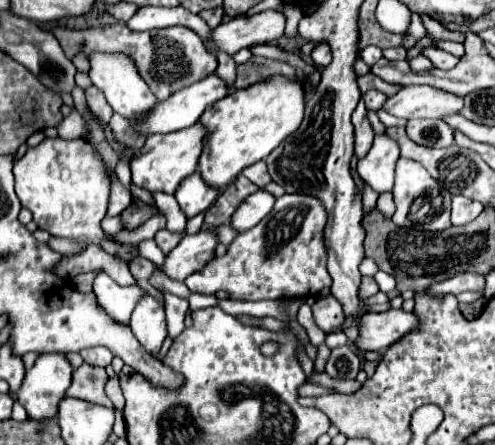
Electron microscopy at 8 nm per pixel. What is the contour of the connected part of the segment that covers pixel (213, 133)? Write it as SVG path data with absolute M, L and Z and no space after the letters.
M265 79L265 83L257 83L257 87L235 89L227 97L213 103L199 119L207 135L197 173L209 187L221 191L245 167L265 159L281 141L297 131L303 113L305 95L299 79Z

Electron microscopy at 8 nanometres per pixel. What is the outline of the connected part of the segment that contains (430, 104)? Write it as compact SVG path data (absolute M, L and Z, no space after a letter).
M405 85L387 99L383 109L403 119L445 119L457 115L463 105L463 97L455 93L431 85Z

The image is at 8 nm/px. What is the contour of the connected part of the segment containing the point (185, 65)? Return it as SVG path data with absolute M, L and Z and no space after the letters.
M125 23L85 29L85 31L53 25L51 33L57 37L59 45L63 47L69 59L81 49L83 41L87 43L83 49L85 55L89 55L89 51L109 51L109 53L117 51L117 53L125 53L133 57L137 63L137 69L141 71L141 77L147 81L151 93L159 101L167 99L173 91L179 91L181 87L189 87L191 83L213 75L217 69L217 57L209 55L209 51L205 51L205 43L201 43L201 37L187 27L165 27L165 29L151 29L151 31L137 33L137 31L131 31Z

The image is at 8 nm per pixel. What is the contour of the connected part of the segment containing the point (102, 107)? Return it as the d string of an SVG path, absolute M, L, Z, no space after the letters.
M91 85L89 89L85 89L85 97L87 97L87 105L91 107L91 111L93 111L97 117L101 117L103 121L109 121L109 119L111 119L113 109L111 109L111 105L107 103L105 95L103 95L97 87Z

